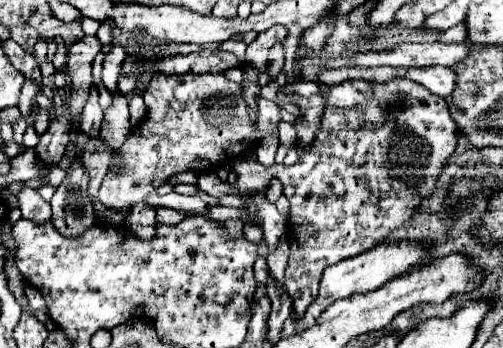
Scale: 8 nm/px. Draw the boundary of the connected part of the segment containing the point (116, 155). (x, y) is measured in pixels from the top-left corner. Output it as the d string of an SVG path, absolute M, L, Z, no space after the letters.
M121 91L113 93L113 105L103 111L103 123L99 129L99 139L103 147L111 155L109 169L119 171L123 167L123 143L133 133L133 125L129 121L129 103Z

